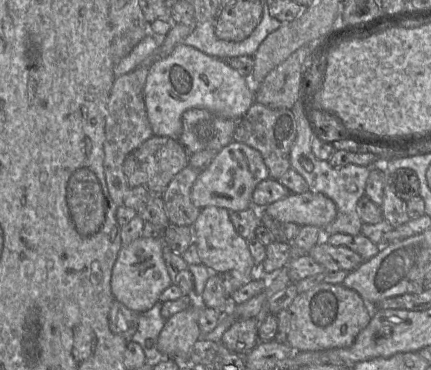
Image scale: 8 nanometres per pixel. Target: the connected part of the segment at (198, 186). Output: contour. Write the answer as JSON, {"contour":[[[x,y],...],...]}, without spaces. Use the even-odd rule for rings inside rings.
{"contour":[[[232,141],[216,152],[211,164],[200,172],[191,190],[192,203],[199,209],[215,206],[228,211],[242,211],[253,207],[252,194],[256,186],[269,178],[269,171],[261,153],[241,142]]]}

